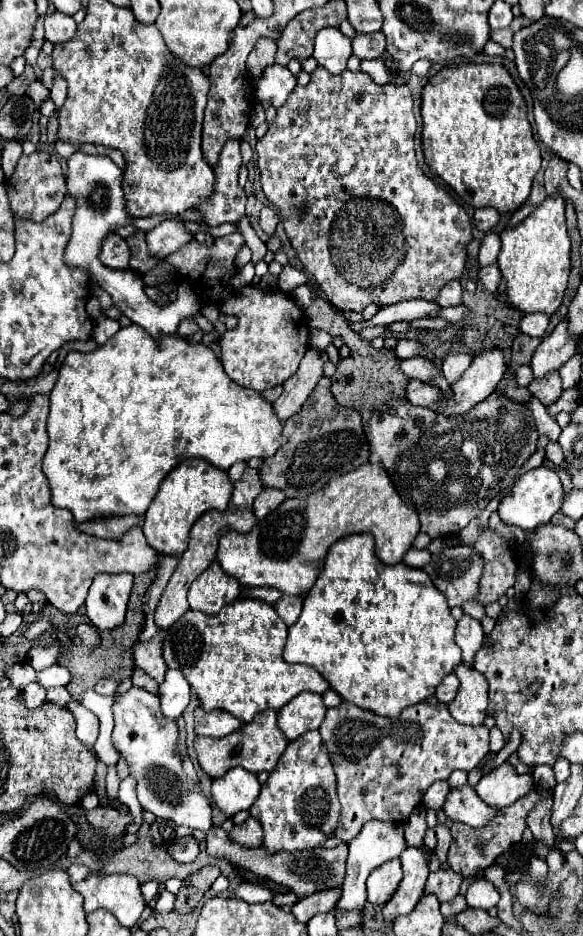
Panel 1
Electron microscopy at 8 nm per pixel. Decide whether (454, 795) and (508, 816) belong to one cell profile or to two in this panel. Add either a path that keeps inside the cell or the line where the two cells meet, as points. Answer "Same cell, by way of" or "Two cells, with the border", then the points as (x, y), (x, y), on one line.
Two cells, with the border (455, 822), (461, 822), (476, 828), (484, 827), (487, 823), (489, 823), (489, 821), (492, 821), (495, 818), (495, 815), (499, 812), (499, 808)

